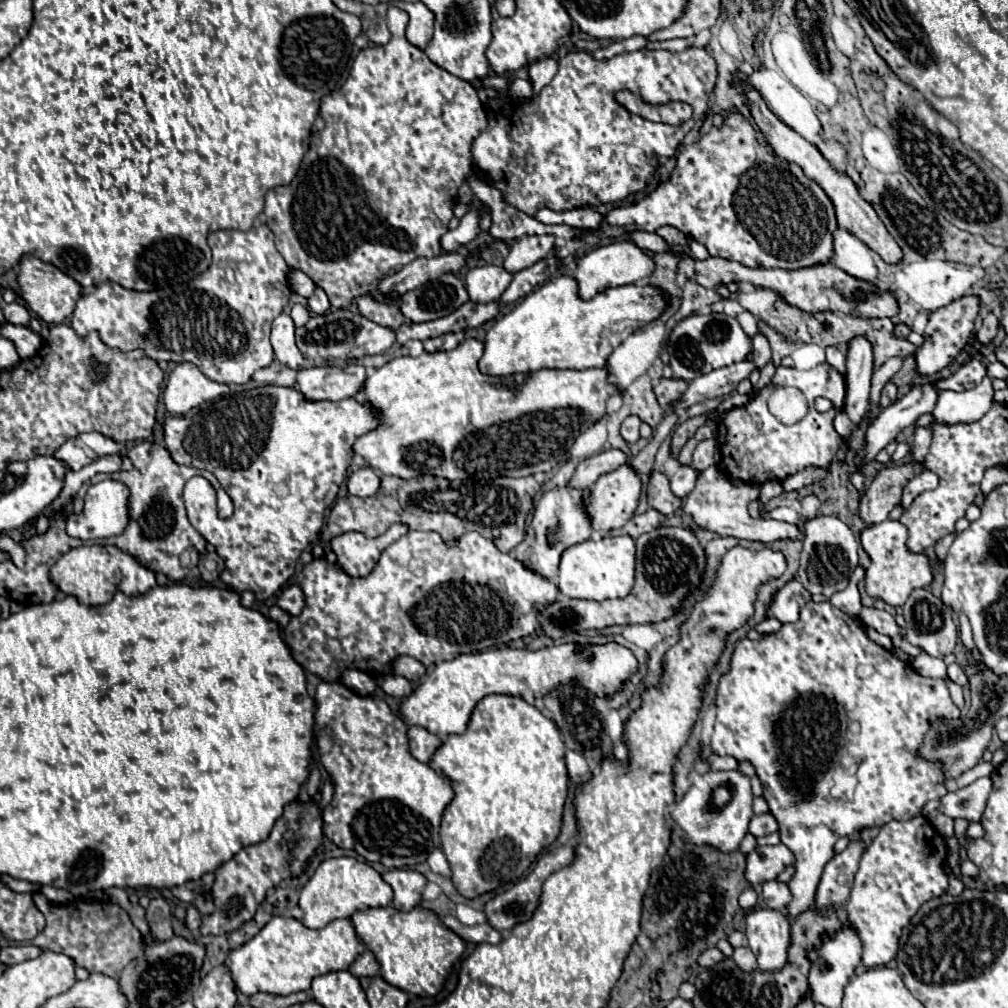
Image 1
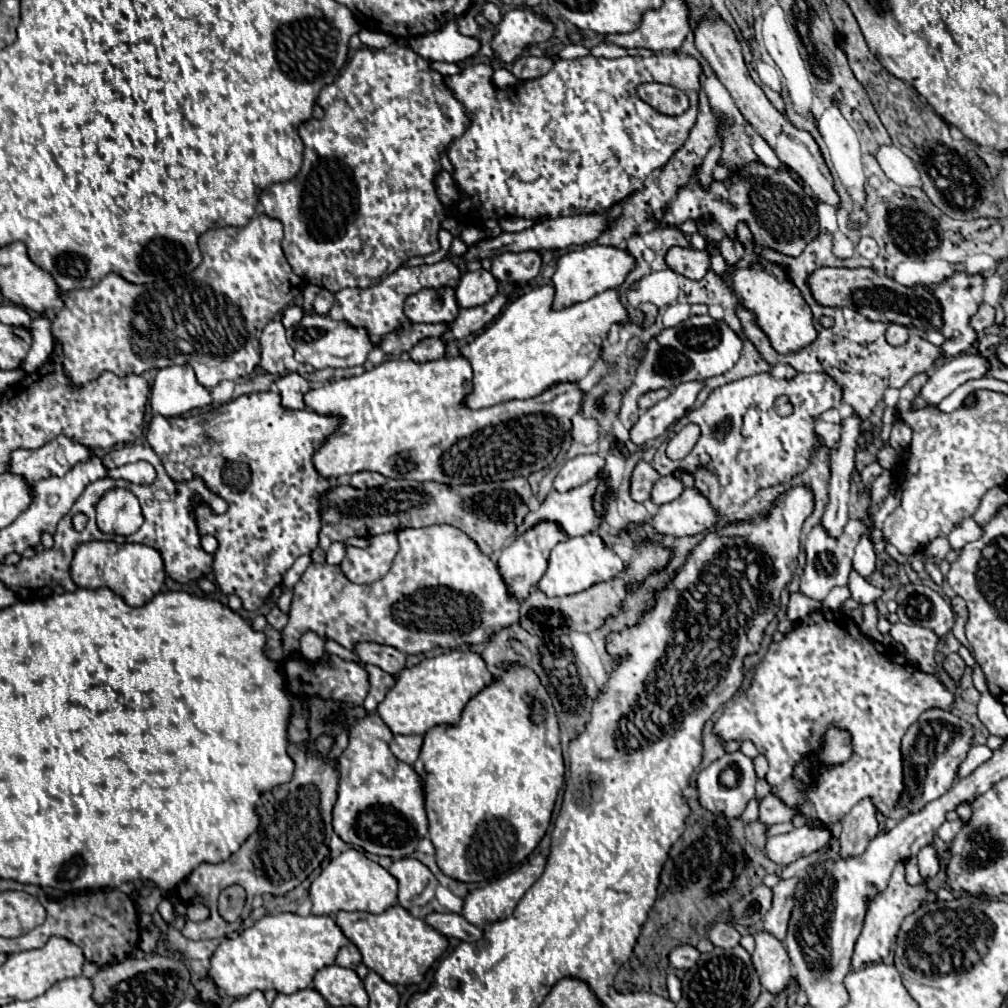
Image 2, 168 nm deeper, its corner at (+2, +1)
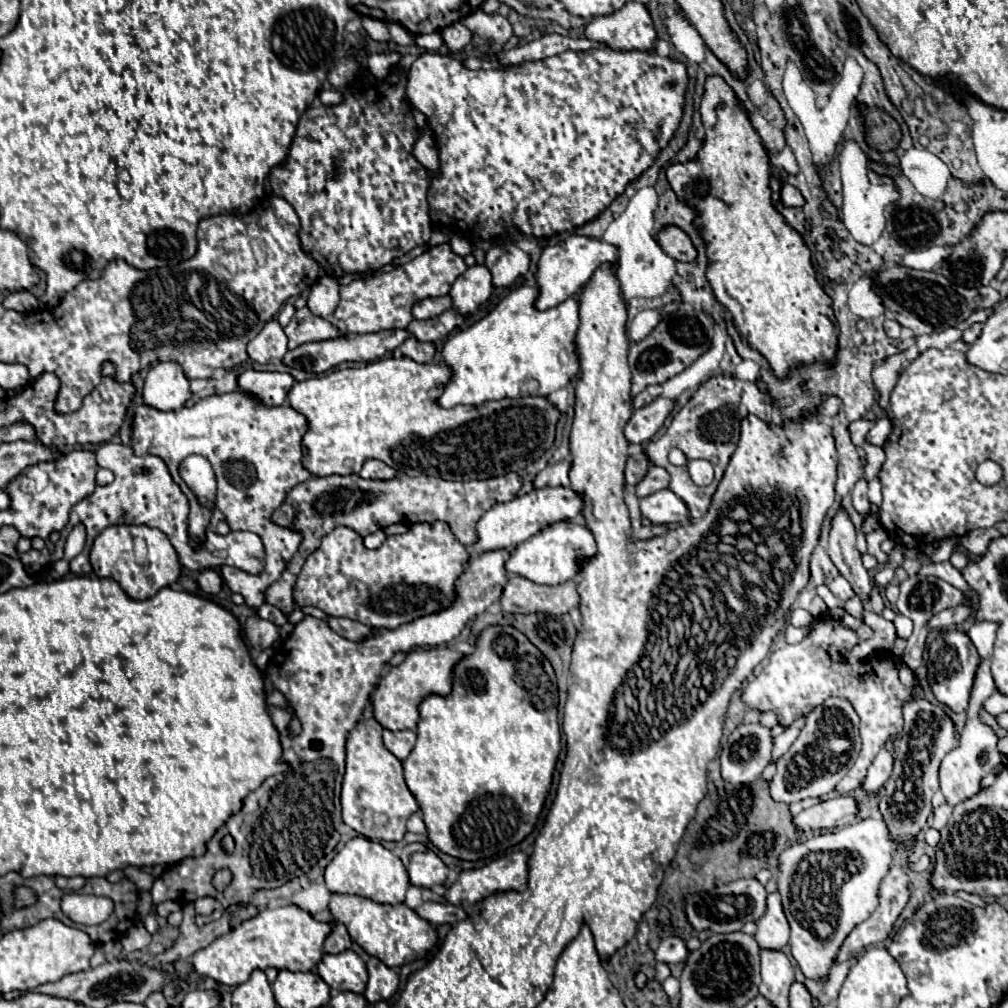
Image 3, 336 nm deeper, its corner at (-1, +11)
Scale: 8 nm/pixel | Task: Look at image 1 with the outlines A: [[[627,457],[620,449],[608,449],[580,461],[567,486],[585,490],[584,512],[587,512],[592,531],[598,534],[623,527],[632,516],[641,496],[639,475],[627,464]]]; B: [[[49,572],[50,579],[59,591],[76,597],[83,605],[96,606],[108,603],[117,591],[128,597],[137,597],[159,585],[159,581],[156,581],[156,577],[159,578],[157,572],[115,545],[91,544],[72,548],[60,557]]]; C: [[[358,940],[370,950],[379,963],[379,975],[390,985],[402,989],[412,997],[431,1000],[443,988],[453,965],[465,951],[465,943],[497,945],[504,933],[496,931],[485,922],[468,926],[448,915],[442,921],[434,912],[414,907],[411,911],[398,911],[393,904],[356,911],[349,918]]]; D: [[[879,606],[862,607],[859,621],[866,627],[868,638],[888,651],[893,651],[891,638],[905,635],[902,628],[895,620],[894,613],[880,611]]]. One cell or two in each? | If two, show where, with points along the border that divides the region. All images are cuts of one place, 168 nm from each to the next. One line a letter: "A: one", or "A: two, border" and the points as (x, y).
A: two, border (626, 464), (624, 463), (614, 470), (605, 472), (585, 490)
B: one
C: two, border (441, 921), (453, 930), (465, 942)
D: two, border (866, 628), (875, 628), (891, 637)

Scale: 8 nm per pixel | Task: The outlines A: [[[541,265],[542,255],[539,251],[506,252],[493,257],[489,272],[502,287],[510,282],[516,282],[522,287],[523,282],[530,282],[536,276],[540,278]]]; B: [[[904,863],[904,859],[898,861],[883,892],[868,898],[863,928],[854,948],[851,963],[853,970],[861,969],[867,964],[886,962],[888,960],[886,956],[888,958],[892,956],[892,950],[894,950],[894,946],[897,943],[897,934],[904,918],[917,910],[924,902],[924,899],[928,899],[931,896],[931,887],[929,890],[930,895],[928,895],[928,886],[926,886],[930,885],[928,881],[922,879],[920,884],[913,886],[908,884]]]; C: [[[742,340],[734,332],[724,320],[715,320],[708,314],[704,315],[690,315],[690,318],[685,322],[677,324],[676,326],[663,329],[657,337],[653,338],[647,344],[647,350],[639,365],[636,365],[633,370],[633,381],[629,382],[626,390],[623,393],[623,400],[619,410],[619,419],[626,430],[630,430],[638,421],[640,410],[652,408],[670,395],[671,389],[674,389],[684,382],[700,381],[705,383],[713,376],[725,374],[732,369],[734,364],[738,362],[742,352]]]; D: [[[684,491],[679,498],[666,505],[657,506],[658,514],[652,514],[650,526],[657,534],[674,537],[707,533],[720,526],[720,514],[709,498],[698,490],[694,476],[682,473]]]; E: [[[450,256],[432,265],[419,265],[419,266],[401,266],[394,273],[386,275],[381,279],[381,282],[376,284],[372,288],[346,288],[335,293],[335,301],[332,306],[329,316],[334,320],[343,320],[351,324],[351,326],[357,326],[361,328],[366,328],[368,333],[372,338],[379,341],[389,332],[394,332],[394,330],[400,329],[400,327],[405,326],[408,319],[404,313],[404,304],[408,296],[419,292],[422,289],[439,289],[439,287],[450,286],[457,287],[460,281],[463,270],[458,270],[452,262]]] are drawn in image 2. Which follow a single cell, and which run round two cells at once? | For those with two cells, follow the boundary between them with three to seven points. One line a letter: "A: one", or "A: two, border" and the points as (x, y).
A: one
B: one
C: two, border (670, 389), (659, 387), (646, 391), (637, 401), (640, 409)
D: one
E: one

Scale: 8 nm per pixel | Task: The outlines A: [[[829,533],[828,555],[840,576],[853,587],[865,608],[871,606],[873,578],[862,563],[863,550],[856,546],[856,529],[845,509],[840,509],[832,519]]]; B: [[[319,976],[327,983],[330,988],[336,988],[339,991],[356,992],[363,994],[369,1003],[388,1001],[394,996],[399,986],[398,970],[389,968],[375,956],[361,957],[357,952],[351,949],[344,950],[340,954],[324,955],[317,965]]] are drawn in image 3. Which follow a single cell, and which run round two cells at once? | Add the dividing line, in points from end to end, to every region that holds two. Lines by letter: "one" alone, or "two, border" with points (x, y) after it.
A: one
B: two, border (366, 958), (367, 978), (362, 992)

